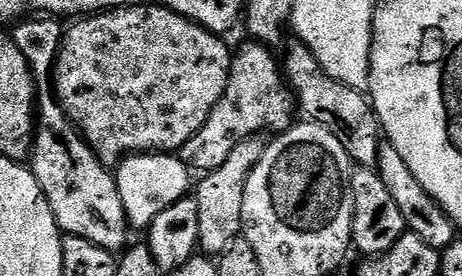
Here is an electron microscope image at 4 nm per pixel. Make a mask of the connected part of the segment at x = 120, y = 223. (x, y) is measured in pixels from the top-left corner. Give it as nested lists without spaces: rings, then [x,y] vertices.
[[[51,93],[39,95],[38,126],[32,139],[30,169],[61,231],[74,238],[90,240],[113,252],[123,251],[130,242],[130,227],[118,196],[113,171],[101,164],[83,134],[73,126]]]

